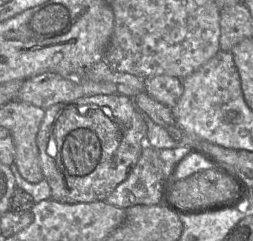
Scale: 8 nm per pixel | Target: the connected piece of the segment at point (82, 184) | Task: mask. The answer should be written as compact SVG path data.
M116 93L84 96L45 109L37 133L40 166L51 188L51 199L69 204L106 201L109 194L125 181L137 164L146 144L147 124L133 98Z

